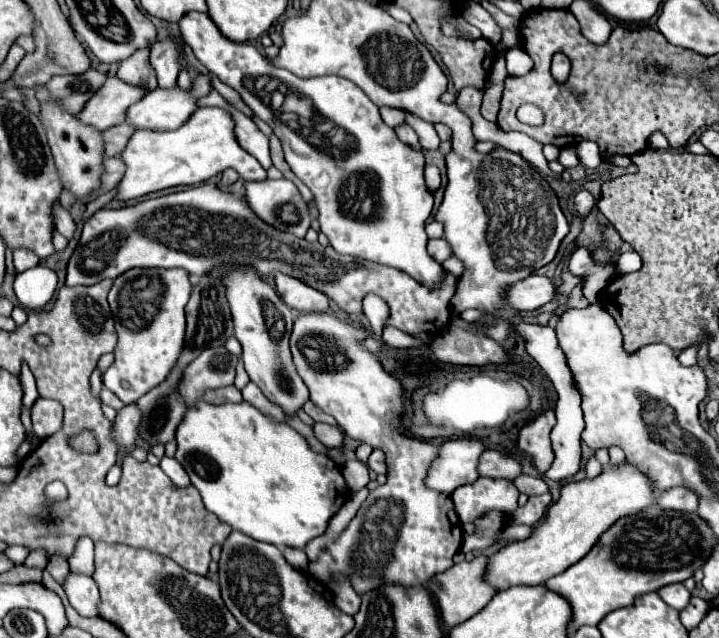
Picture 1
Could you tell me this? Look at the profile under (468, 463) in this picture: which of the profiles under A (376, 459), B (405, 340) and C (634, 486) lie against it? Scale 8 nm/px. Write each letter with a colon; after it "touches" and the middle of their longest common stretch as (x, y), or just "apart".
A: apart
B: apart
C: apart

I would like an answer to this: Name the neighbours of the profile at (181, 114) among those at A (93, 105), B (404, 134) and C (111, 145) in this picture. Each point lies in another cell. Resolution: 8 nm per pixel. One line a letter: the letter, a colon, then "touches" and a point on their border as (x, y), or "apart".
A: touches (132, 104)
B: apart
C: touches (130, 124)

